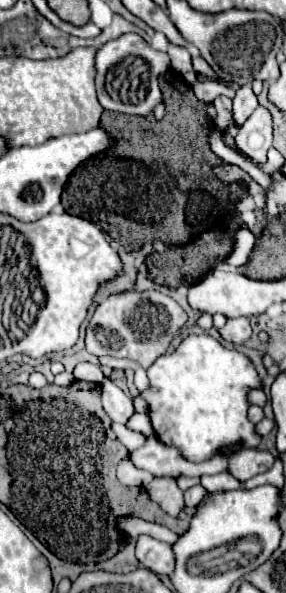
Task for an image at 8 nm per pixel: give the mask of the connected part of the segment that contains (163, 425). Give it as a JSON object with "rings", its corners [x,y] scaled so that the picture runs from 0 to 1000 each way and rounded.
{"rings":[[[664,562],[601,595],[545,605],[510,629],[524,649],[490,659],[490,669],[510,676],[545,737],[622,757],[643,774],[699,781],[783,764],[818,747],[839,747],[846,757],[902,754],[916,737],[867,707],[867,663],[923,649],[867,599],[783,585],[727,562]]]}

